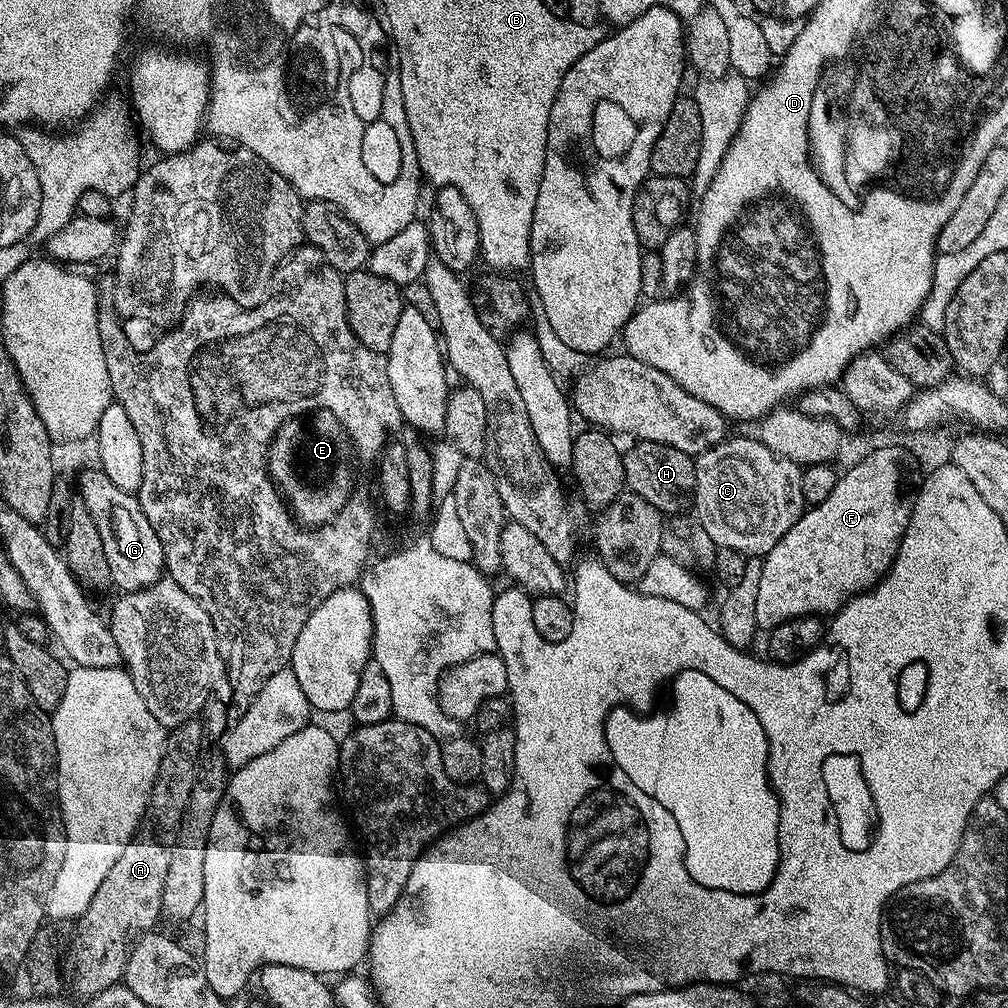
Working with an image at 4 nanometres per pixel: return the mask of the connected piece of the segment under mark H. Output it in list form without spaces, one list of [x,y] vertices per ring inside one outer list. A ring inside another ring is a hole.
[[[641,440],[633,443],[629,452],[623,453],[624,457],[624,483],[627,491],[638,494],[650,502],[661,514],[680,514],[685,511],[684,507],[693,503],[696,494],[696,462],[693,457],[687,456],[682,450],[674,450],[674,446],[666,446],[658,442]]]

